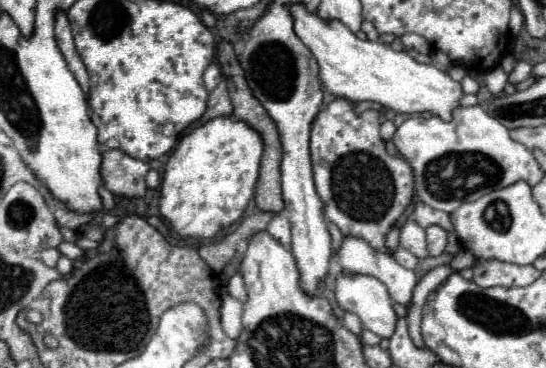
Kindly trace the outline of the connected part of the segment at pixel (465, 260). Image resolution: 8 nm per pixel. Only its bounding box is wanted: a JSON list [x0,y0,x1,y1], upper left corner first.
[450,250,474,272]

